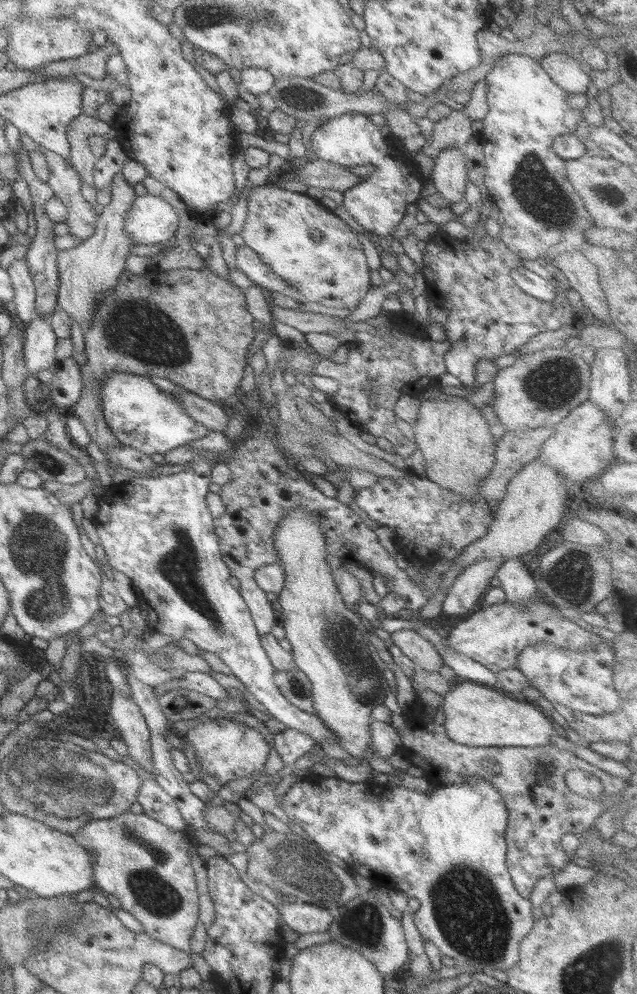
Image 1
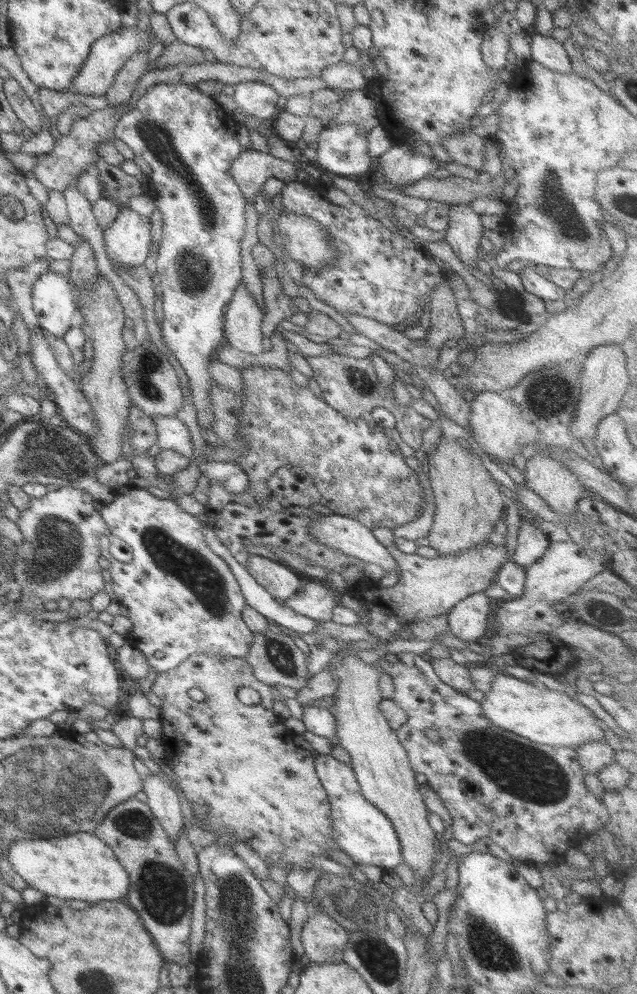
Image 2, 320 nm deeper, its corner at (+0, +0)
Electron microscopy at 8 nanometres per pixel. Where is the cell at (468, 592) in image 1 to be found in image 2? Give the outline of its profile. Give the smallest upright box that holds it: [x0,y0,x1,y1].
[446,593,490,642]

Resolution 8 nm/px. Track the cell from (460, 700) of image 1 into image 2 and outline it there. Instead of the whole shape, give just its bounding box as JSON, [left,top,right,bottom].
[480,673,604,749]

